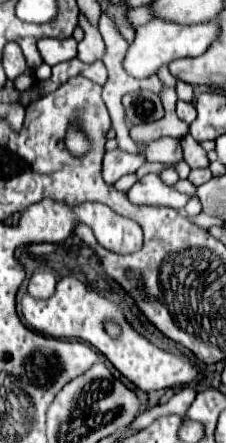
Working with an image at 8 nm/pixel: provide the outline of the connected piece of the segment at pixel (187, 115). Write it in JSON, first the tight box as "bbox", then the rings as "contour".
{"bbox":[177,101,195,123],"contour":[[[177,101],[177,117],[183,119],[185,123],[191,123],[195,119],[195,107],[193,107],[193,103]]]}

